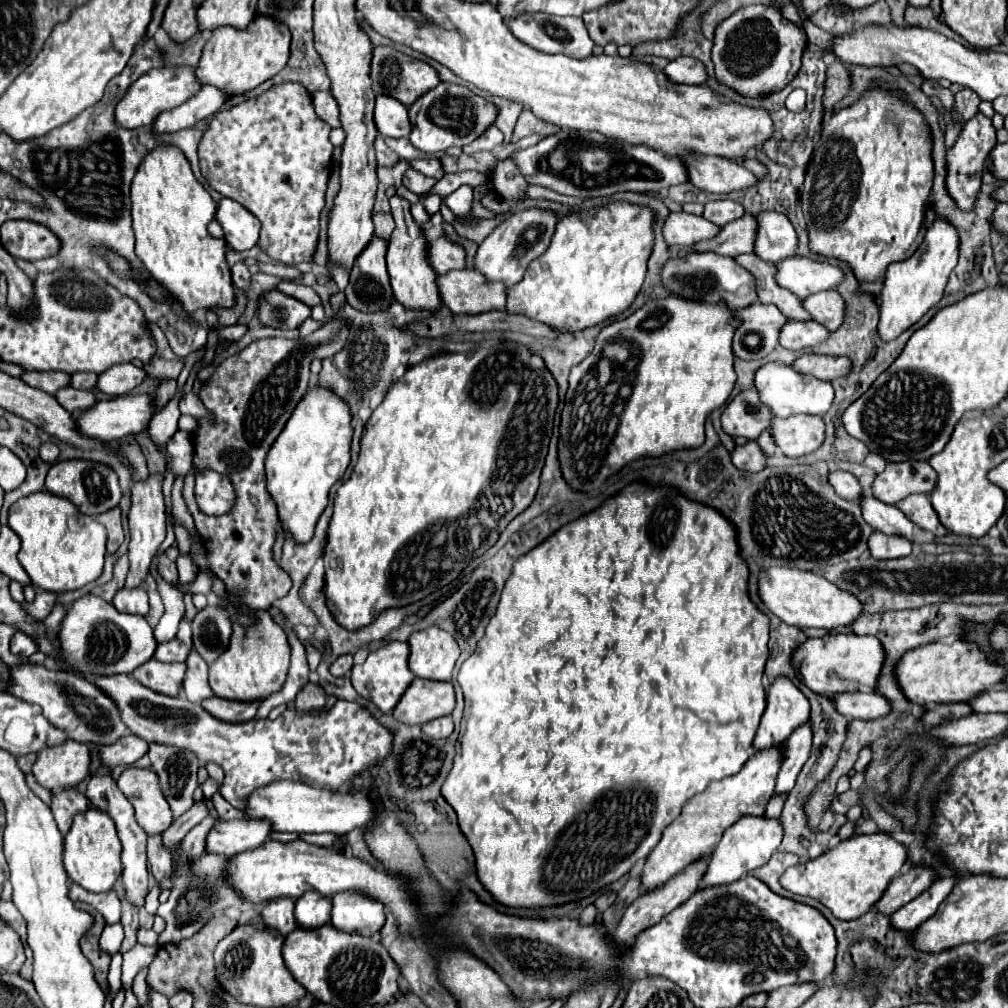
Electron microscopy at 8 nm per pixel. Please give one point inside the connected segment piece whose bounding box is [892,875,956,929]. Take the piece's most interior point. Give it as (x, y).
(912, 915)

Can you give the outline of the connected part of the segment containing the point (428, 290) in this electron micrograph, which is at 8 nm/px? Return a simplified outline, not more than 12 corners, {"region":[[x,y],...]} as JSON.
{"region":[[390,197],[394,297],[408,309],[440,307],[428,239],[410,203]]}

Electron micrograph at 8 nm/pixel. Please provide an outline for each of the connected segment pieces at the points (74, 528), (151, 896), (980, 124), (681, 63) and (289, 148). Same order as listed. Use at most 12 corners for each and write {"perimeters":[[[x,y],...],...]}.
{"perimeters":[[[48,491],[18,499],[18,561],[50,593],[102,575],[106,531]],[[154,885],[146,895],[146,911],[156,914],[160,887]],[[976,113],[948,149],[948,193],[972,211],[988,153],[992,119]],[[678,57],[664,69],[668,79],[704,85],[708,73],[702,61]],[[302,83],[216,113],[200,171],[312,263],[330,125]]]}

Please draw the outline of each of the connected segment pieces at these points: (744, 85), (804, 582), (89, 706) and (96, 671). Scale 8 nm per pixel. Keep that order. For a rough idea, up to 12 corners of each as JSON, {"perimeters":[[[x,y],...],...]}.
{"perimeters":[[[772,5],[714,31],[716,77],[742,95],[784,89],[804,27]],[[790,567],[760,573],[760,597],[784,623],[852,625],[854,593]],[[62,665],[14,667],[8,693],[70,739],[112,745],[118,705]],[[98,595],[60,623],[60,653],[80,675],[130,675],[156,651],[140,615]]]}

